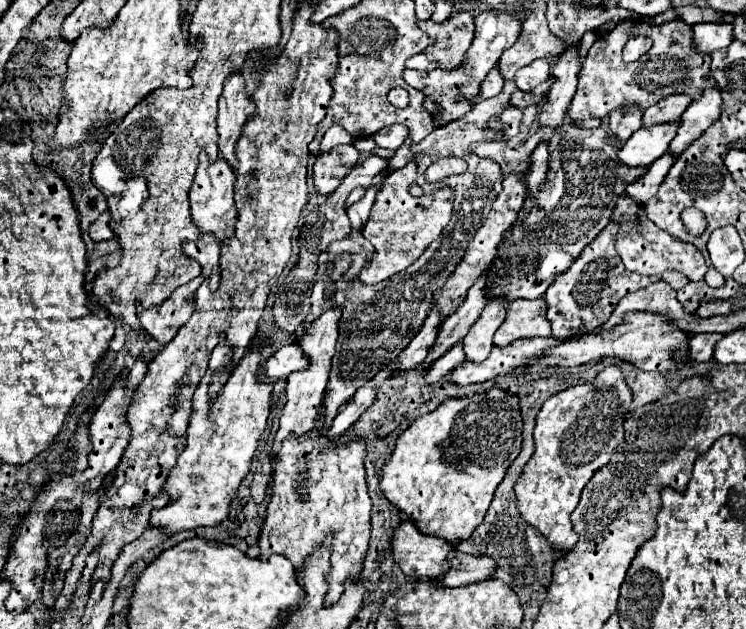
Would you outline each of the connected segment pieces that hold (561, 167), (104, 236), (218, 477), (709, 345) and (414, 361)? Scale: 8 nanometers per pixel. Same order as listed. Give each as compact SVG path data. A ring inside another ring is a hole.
M542 128L518 148L508 148L504 140L476 142L472 148L478 156L494 158L502 166L504 176L510 172L526 174L526 170L530 170L530 154L542 140L548 140L550 146L550 170L540 186L534 210L512 230L510 238L498 250L498 258L488 274L490 296L504 294L508 300L536 300L544 296L550 282L570 268L570 262L574 262L588 242L608 224L616 202L610 200L610 194L620 196L630 182L646 172L644 168L630 168L618 160L620 144L604 128L584 130L580 136L576 130L570 134Z
M104 212L92 226L90 226L90 236L94 242L100 242L100 240L108 240L108 238L114 238L114 230L110 230L110 212Z
M220 338L220 344L210 356L208 370L192 398L194 412L186 434L186 450L180 454L164 486L170 502L168 506L154 508L150 512L150 528L160 528L162 534L172 536L180 530L192 530L198 526L220 526L228 518L230 502L236 498L236 490L250 470L250 460L270 416L274 382L260 380L258 370L274 352L276 344L270 344L270 340L260 340L248 348L240 364L236 364L230 372L232 348L226 338ZM224 370L228 370L228 380L220 394L210 402L210 378Z
M694 334L690 338L690 360L692 362L706 362L714 356L714 346L726 334Z
M430 310L422 330L414 336L414 340L402 350L402 354L398 356L398 362L396 366L392 366L394 370L410 370L410 368L416 368L420 362L424 362L424 358L428 356L436 336L438 336L438 330L440 330L440 324L442 324L442 314L438 314L438 310Z

